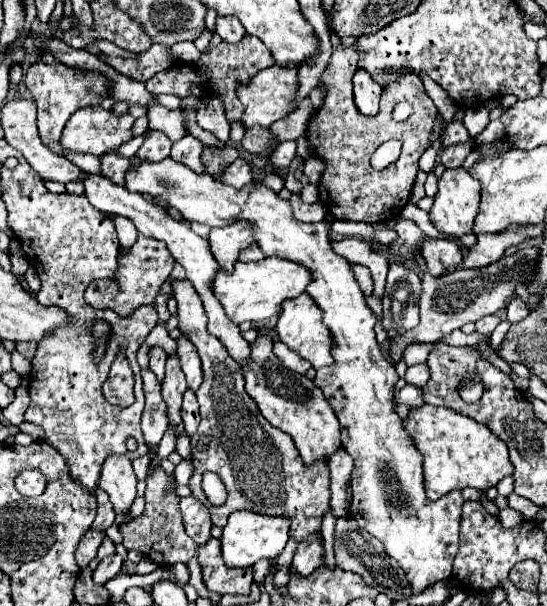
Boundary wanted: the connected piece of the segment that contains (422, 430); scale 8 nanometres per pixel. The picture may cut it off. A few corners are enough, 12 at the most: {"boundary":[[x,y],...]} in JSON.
{"boundary":[[423,404],[405,430],[425,494],[485,492],[513,474],[505,442],[455,410]]}

